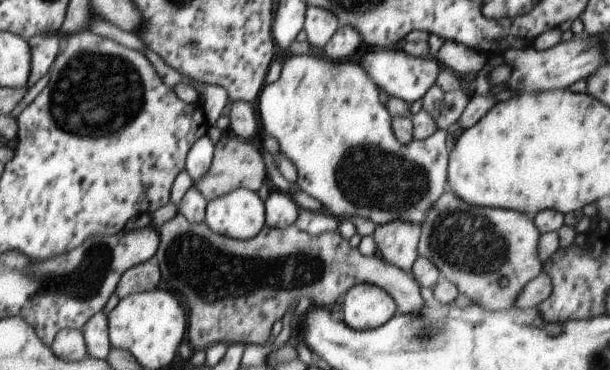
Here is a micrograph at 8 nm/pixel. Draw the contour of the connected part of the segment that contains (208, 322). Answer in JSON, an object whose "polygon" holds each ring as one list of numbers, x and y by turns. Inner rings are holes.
{"polygon":[[177,213,171,220,164,222,159,228,158,232,160,233,160,249,156,253,156,258,158,263,160,263,160,274,162,277,163,285,170,289,172,292,180,293,181,297,184,297,184,303,186,307,190,309,190,315,188,315,188,342,194,347,194,350,204,350,209,347,211,344,218,342,223,342,225,345,229,343,241,343,246,344,259,344,263,345,268,343,270,339,270,327,274,321,278,321,288,311,290,303,294,303,296,299,300,297,308,297,311,301,311,306,315,307,328,307,332,305,338,299,342,297,344,293,348,291,353,285,359,283,369,283,372,285,380,286,380,289,385,290,388,294,391,295,393,299,396,300,396,313,398,315,412,315,412,311,418,311,424,307,425,302,422,301,419,293,419,282,417,277,413,272,405,272,404,270,398,269,395,265,390,265,388,262,385,262,383,258,380,258,377,253,371,255,370,257,364,257,363,254,359,252,357,248,352,248,348,244,348,240,344,240,337,229,331,232,325,232,324,234,318,234,317,236,309,236,307,233,302,233,296,229,295,225,290,225,286,231,279,229,272,229,271,227,264,227,260,229,259,233,256,233,256,236,248,240,235,240,220,234,217,234,215,231,208,229,208,226,205,222,202,223,192,223,184,217,184,215]]}

